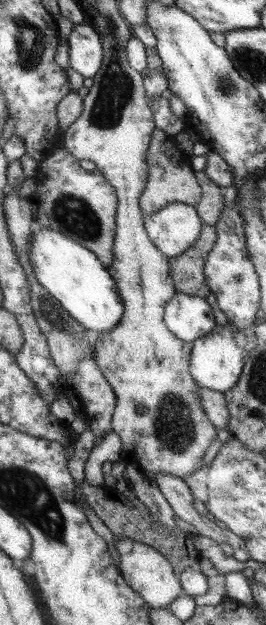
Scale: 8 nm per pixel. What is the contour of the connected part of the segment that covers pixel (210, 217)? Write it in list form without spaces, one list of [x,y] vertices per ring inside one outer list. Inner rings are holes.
[[[198,171],[195,175],[203,189],[203,198],[195,206],[195,209],[198,211],[204,225],[215,226],[225,208],[224,197],[220,193],[222,187],[212,182],[211,177],[204,171]]]

